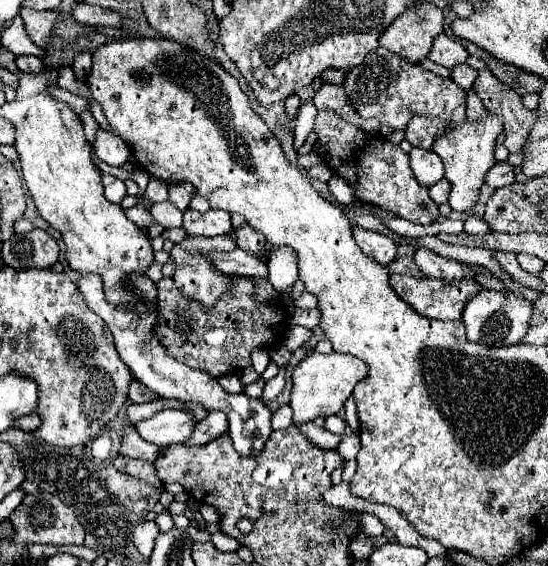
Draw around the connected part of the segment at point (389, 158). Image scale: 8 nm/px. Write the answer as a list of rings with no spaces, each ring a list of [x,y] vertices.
[[[322,110],[316,116],[314,132],[318,134],[318,142],[314,150],[322,154],[324,164],[338,176],[342,176],[350,186],[354,186],[356,198],[360,198],[364,204],[386,208],[394,214],[398,214],[404,220],[410,220],[414,224],[432,224],[440,216],[438,206],[428,196],[428,188],[420,186],[410,170],[408,154],[402,152],[398,144],[386,142],[382,136],[368,136],[362,134],[352,124],[344,122],[340,116],[336,116],[332,110]]]

